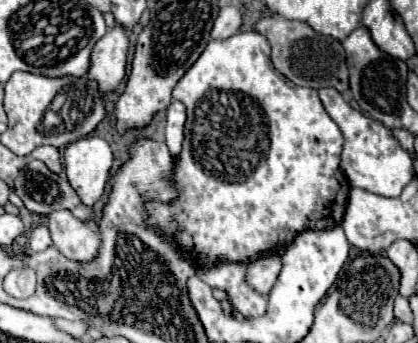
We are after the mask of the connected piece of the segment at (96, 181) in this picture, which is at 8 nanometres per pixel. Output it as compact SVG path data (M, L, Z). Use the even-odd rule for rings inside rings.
M97 136L71 142L63 152L67 180L85 206L93 206L103 196L111 164L111 148L103 138Z

